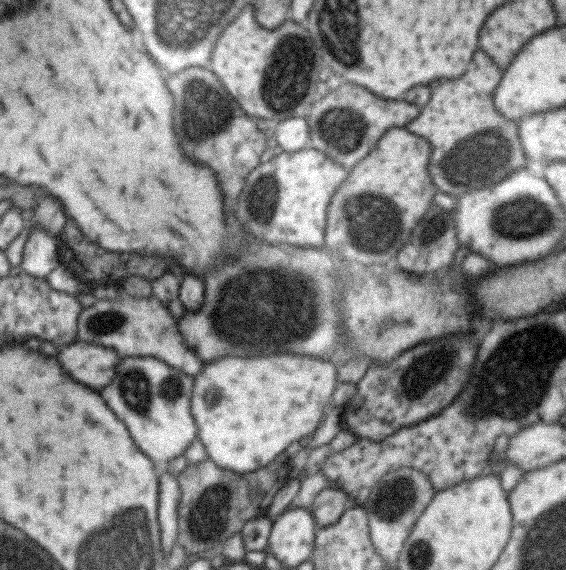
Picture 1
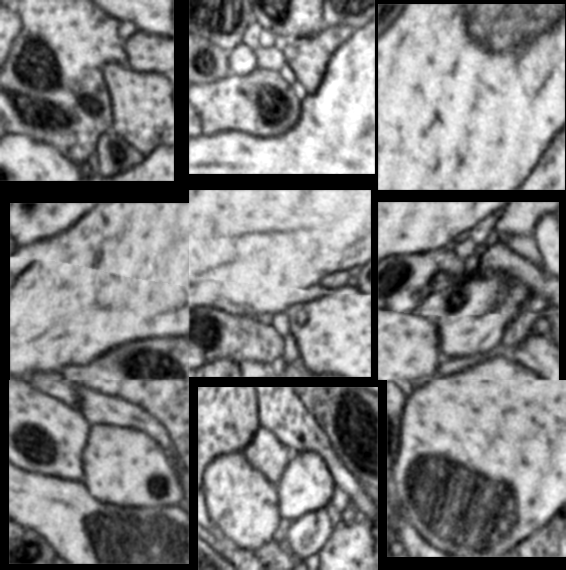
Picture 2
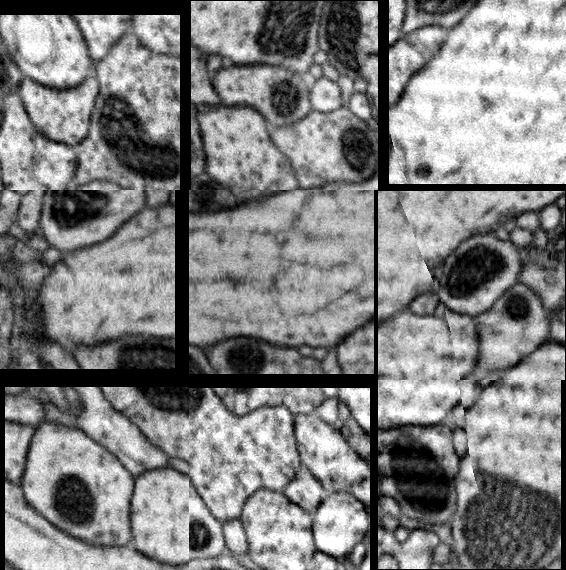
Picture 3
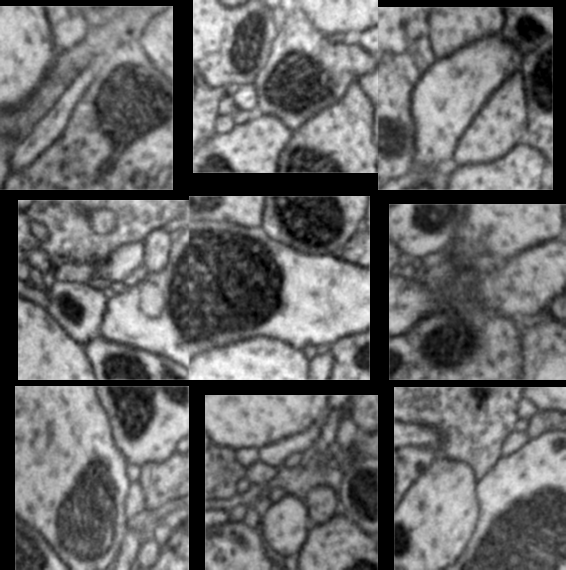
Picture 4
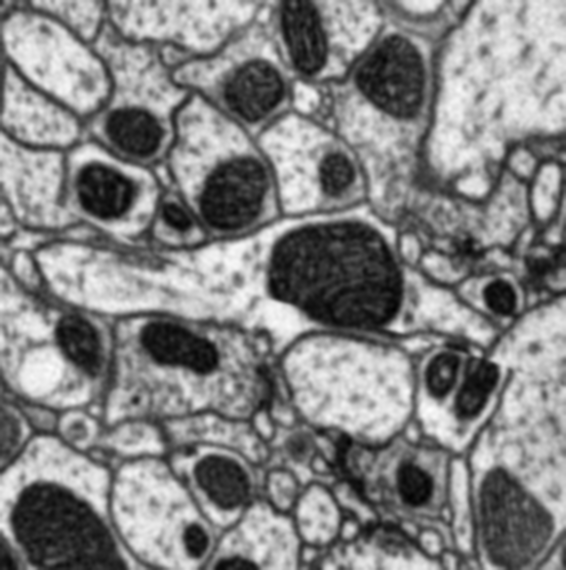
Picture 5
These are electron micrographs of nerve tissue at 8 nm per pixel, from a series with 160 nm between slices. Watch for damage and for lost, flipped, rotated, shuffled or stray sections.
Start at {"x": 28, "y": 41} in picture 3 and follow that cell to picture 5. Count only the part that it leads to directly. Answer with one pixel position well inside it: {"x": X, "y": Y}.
{"x": 49, "y": 57}

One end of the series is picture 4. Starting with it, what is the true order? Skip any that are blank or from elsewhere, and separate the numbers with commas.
4, 5, 1, 3, 2

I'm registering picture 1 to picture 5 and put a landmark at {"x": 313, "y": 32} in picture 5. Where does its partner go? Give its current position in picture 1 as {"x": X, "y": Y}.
{"x": 274, "y": 76}

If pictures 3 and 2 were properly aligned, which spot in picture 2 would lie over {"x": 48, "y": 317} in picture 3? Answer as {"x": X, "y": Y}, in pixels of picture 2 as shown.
{"x": 22, "y": 319}

